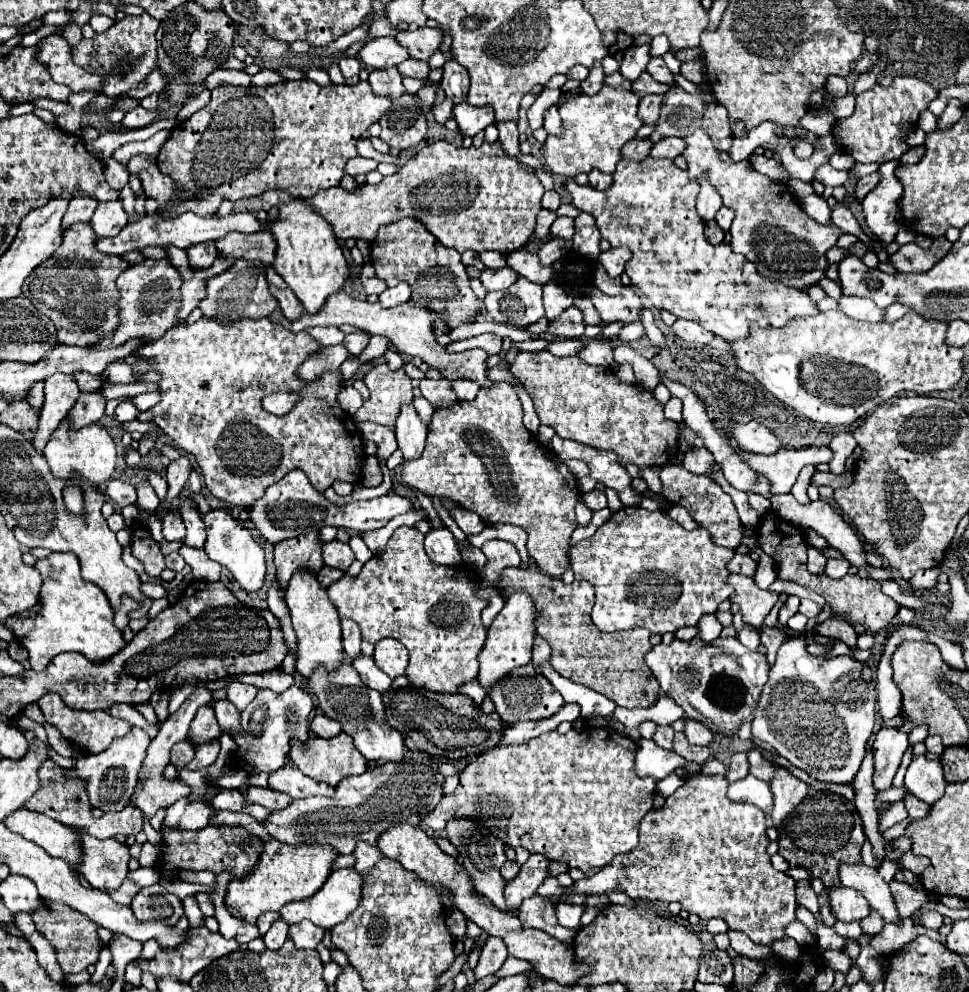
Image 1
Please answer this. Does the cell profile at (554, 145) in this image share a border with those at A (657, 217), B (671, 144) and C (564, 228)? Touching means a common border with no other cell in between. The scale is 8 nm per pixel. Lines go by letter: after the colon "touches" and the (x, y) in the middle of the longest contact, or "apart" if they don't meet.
A: touches (616, 165)
B: apart
C: apart

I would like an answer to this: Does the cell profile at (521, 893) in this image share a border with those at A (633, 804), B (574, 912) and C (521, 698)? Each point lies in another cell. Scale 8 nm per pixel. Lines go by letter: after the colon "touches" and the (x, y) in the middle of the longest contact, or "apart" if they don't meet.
A: touches (542, 855)
B: apart
C: apart

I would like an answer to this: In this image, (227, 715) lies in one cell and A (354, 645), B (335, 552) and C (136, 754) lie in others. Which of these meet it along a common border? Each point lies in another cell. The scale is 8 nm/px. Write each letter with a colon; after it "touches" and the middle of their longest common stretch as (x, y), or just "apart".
A: apart
B: apart
C: apart

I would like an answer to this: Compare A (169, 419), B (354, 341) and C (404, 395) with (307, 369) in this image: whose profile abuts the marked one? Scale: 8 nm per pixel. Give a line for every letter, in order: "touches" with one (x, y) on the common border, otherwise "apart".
A: touches (319, 377)
B: touches (346, 349)
C: apart

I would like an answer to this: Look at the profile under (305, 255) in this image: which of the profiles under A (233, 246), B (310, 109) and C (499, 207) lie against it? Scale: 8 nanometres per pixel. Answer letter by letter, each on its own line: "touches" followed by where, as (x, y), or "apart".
A: touches (274, 244)
B: touches (301, 196)
C: touches (325, 220)

